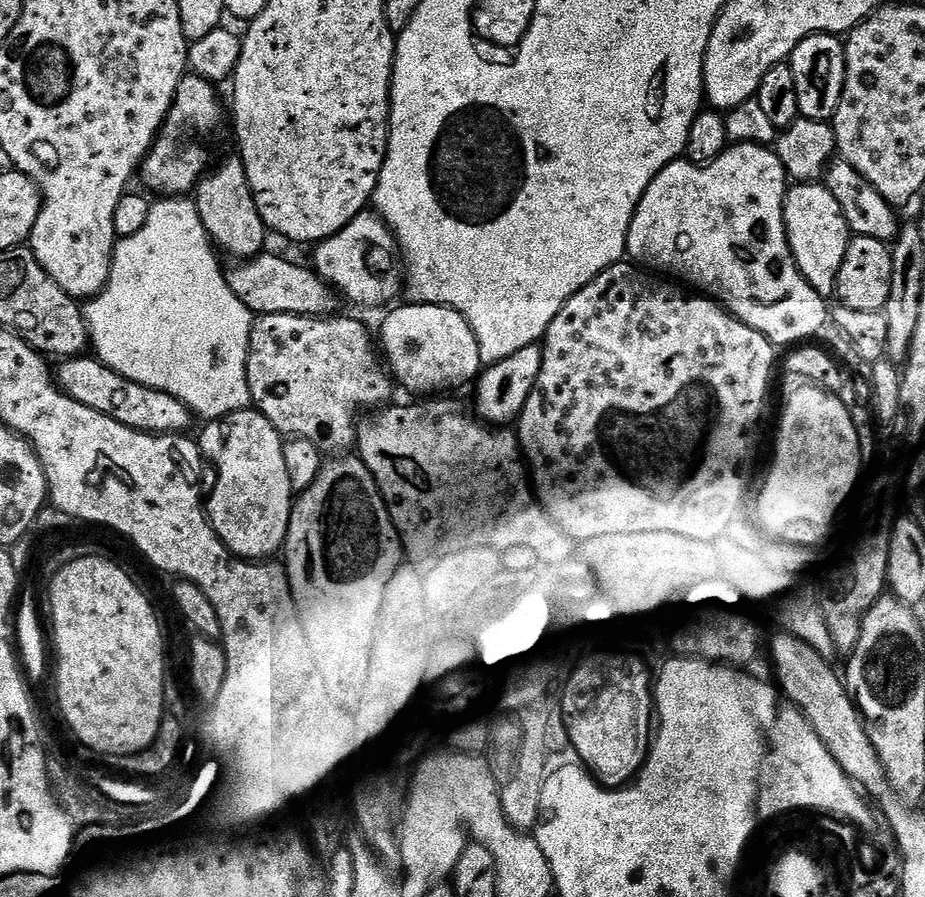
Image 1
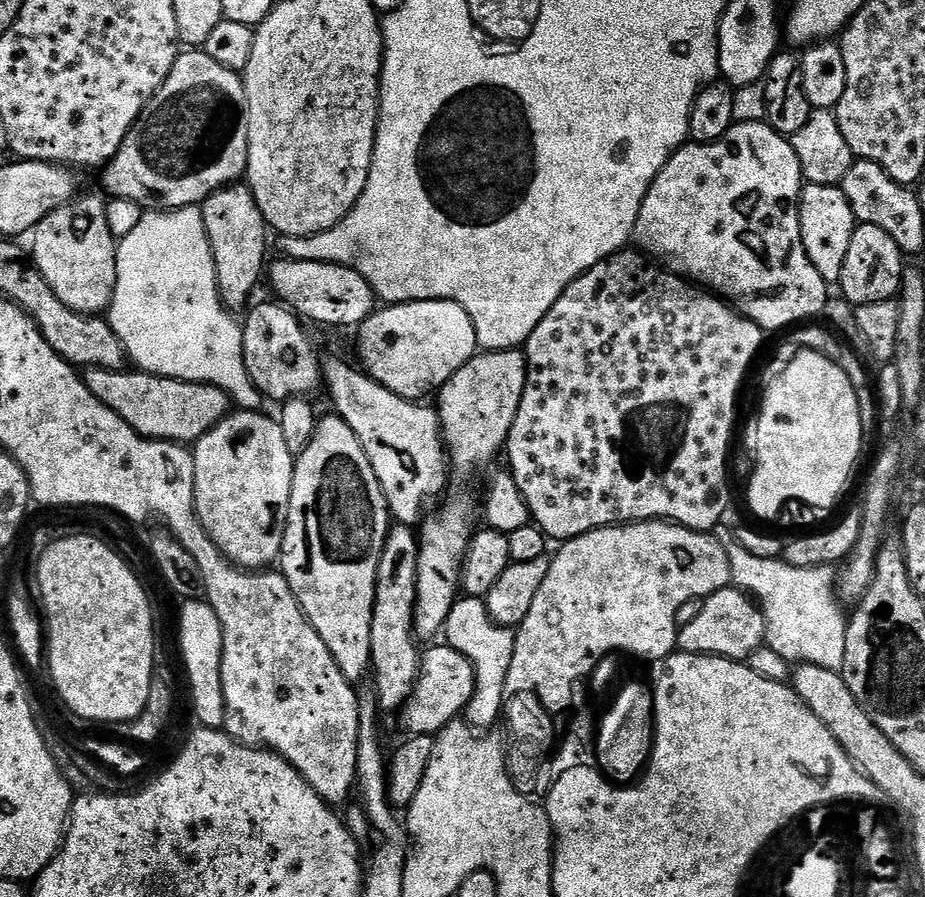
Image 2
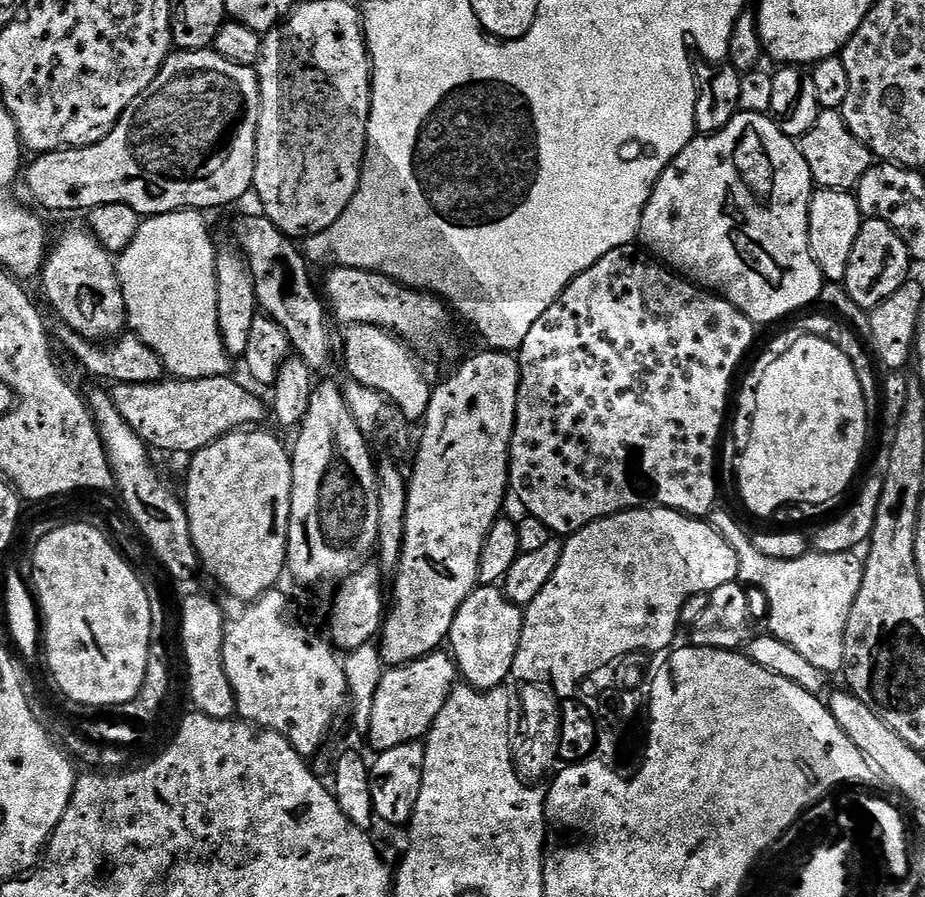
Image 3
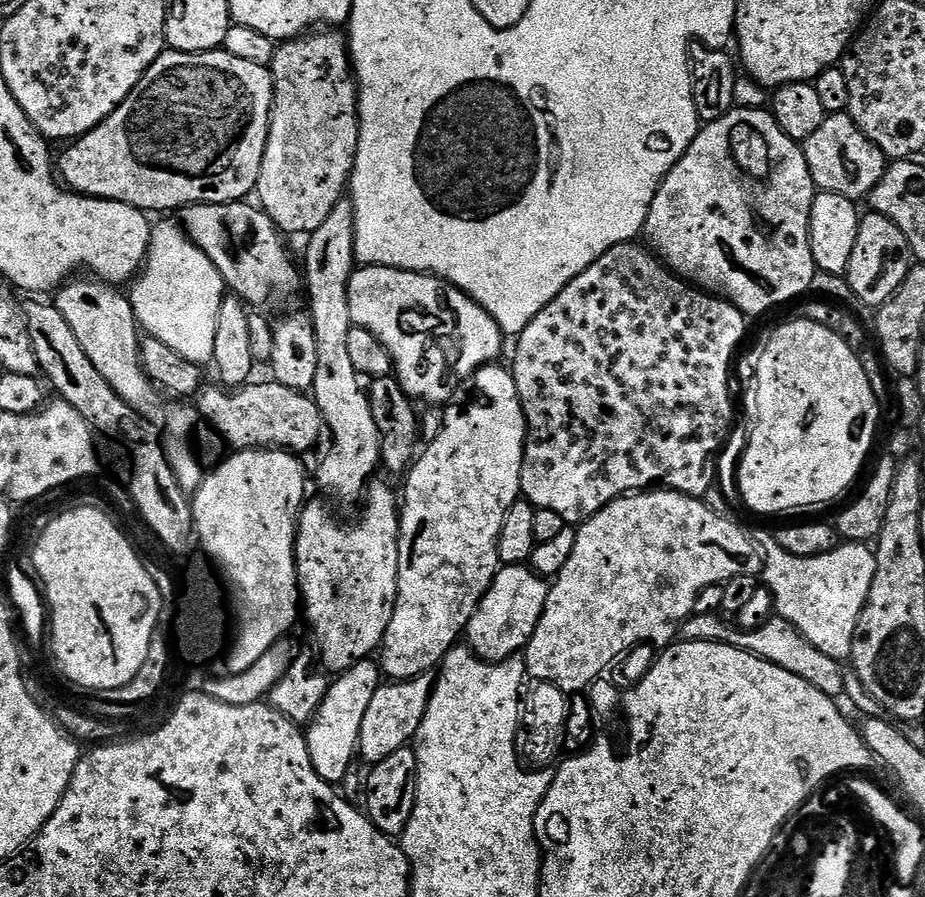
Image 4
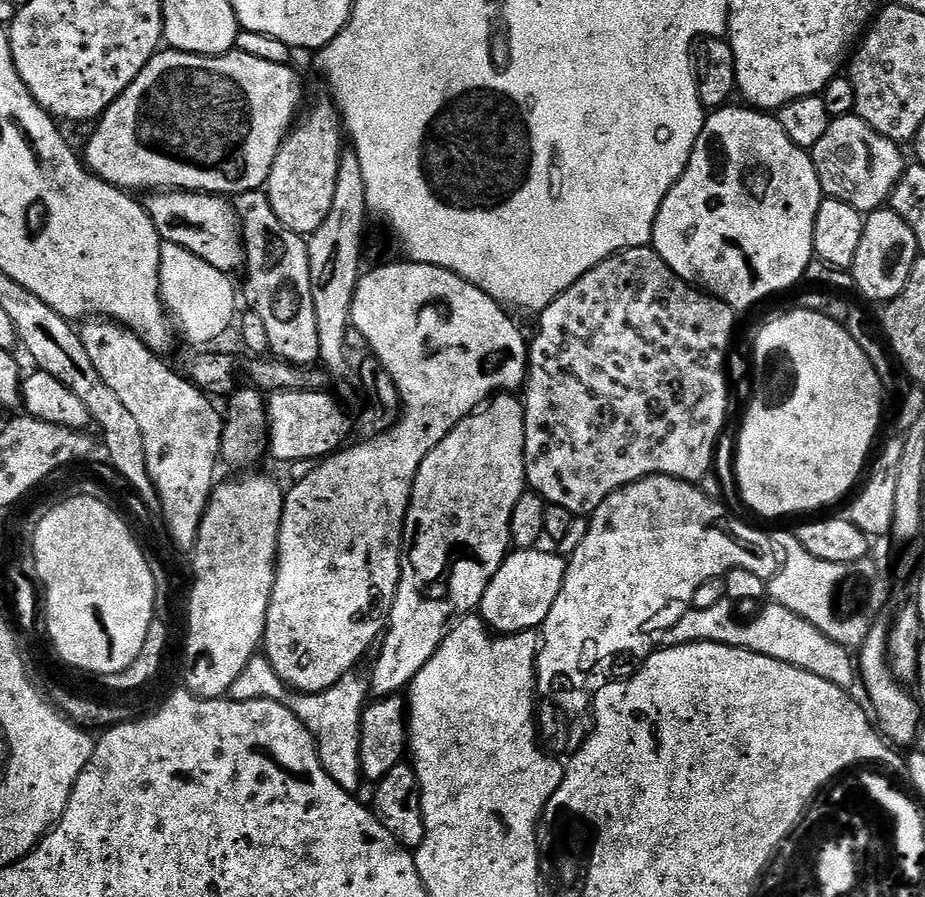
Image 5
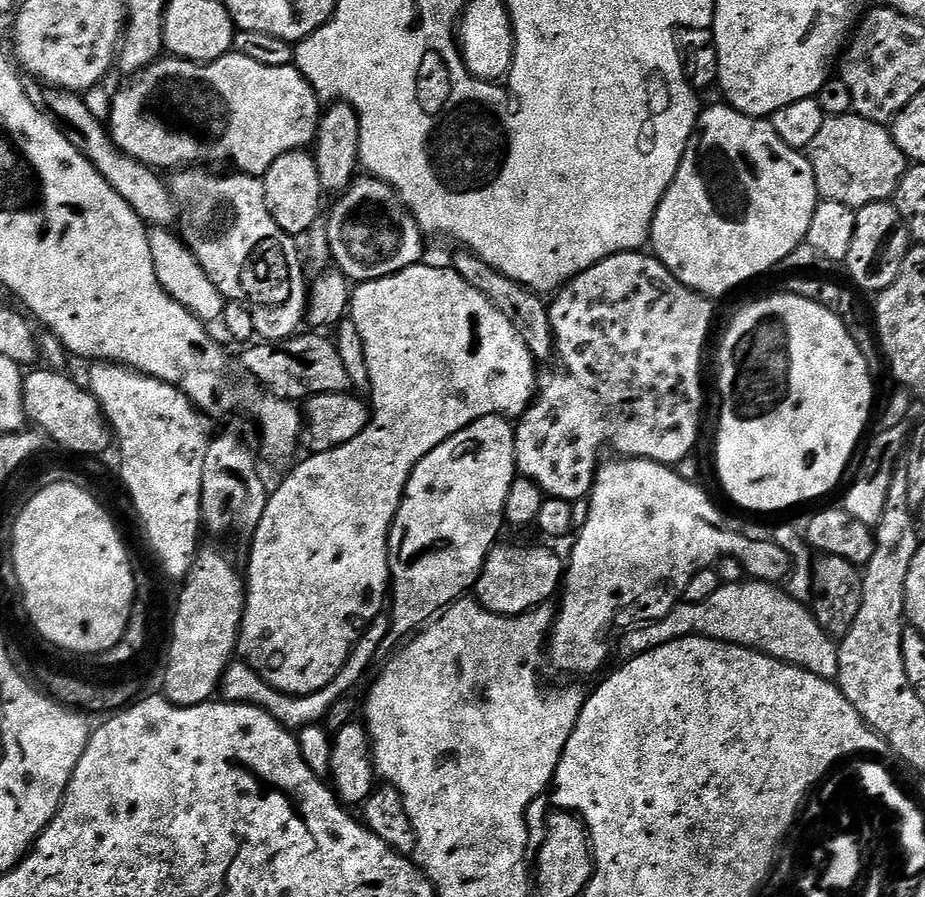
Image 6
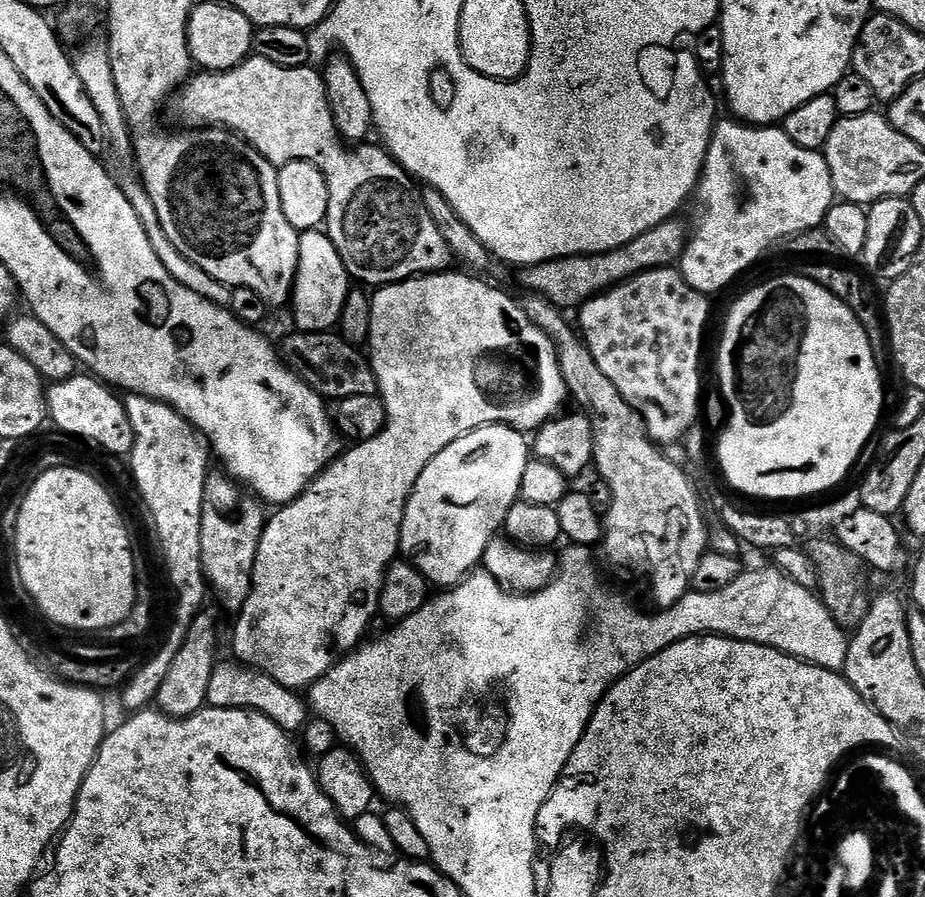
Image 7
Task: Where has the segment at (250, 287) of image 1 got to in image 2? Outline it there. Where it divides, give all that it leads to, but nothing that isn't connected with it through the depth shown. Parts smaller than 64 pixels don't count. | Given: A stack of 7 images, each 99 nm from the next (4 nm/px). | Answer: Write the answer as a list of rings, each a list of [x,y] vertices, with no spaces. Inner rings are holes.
[[[279,259],[271,261],[266,272],[266,284],[272,287],[276,295],[273,297],[279,303],[291,308],[305,321],[313,320],[316,324],[333,324],[336,328],[352,330],[377,310],[376,291],[354,269],[341,264]]]

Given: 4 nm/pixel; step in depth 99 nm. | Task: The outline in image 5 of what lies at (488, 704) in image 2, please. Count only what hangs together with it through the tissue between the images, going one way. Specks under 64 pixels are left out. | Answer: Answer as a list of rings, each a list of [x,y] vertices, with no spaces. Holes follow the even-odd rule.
[[[543,547],[522,548],[509,551],[505,556],[498,574],[486,586],[486,594],[480,600],[478,615],[493,633],[531,632],[539,629],[544,623],[558,590],[566,578],[568,561],[559,551],[543,552]]]

